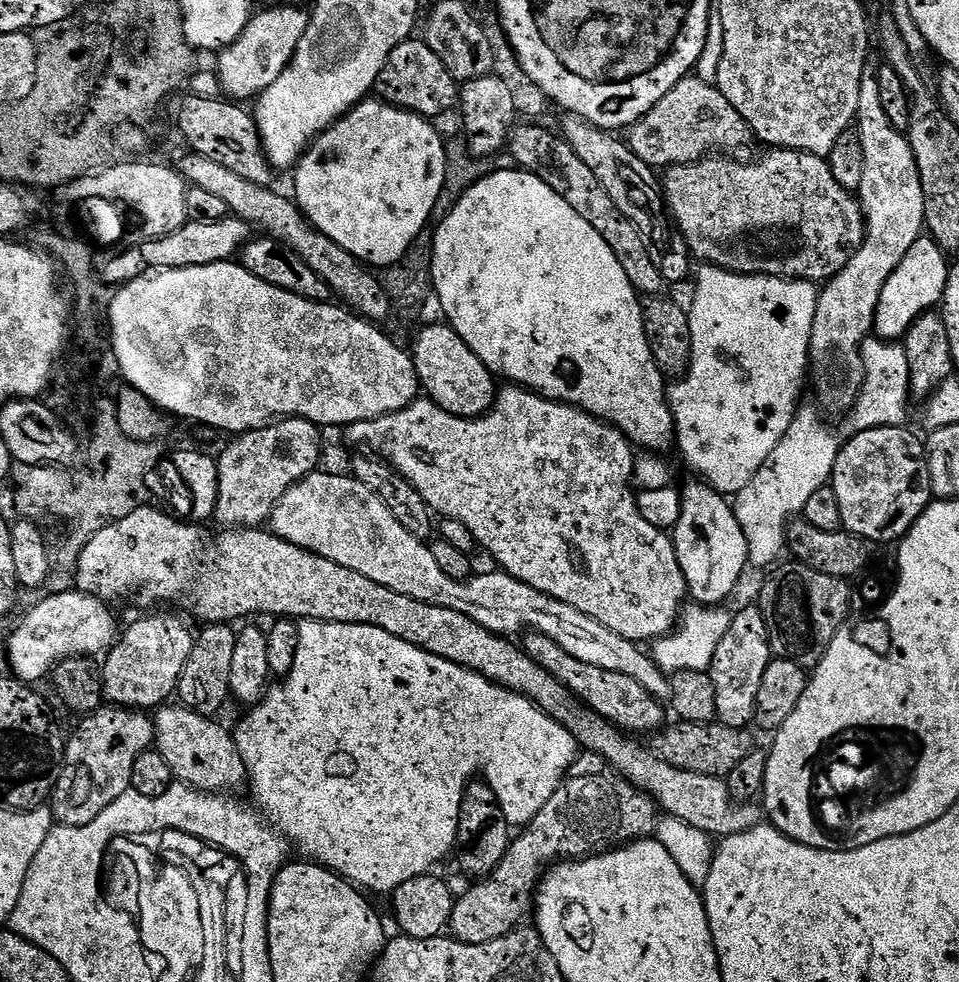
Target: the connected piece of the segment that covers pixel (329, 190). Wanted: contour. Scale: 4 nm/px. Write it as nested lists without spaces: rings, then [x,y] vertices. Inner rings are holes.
[[[365,98],[352,109],[351,112],[336,121],[335,124],[317,136],[311,144],[308,145],[308,151],[300,157],[295,169],[296,175],[296,193],[294,199],[300,206],[304,217],[311,222],[326,238],[338,242],[342,250],[346,250],[353,258],[360,261],[365,266],[371,266],[376,270],[383,270],[398,262],[407,252],[413,251],[416,239],[420,236],[420,231],[428,224],[428,219],[433,219],[438,194],[442,194],[442,182],[446,182],[446,140],[436,133],[436,128],[431,119],[419,116],[413,112],[408,112],[404,108],[395,108],[393,104],[385,104],[379,98]]]

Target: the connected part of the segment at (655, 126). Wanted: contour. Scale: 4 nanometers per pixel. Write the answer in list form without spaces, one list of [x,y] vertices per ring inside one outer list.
[[[689,74],[678,81],[674,90],[670,90],[670,94],[666,94],[666,98],[658,102],[658,106],[651,108],[637,124],[630,125],[626,130],[628,148],[634,150],[634,154],[638,154],[638,158],[649,164],[653,170],[667,170],[675,164],[693,164],[696,160],[711,157],[713,154],[740,154],[753,140],[752,128],[744,123],[742,114],[738,114],[738,110],[734,110],[734,106],[726,102],[715,83],[701,80],[695,74]]]

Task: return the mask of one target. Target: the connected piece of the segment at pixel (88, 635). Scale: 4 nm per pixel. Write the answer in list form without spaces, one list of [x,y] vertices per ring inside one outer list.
[[[74,591],[43,597],[24,616],[24,621],[12,632],[8,640],[8,664],[11,675],[32,686],[49,675],[57,664],[71,656],[99,657],[118,639],[116,620],[107,603],[85,592]]]

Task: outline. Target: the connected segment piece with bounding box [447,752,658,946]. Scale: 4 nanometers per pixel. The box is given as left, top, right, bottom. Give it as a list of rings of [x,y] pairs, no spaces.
[[[581,753],[575,763],[572,764],[570,770],[564,776],[564,780],[560,783],[558,790],[554,792],[550,798],[550,802],[546,802],[546,806],[542,806],[542,810],[538,810],[538,814],[533,818],[531,824],[527,825],[523,829],[524,832],[515,837],[512,843],[508,845],[508,855],[499,866],[494,869],[489,876],[483,877],[473,888],[468,888],[464,893],[455,897],[452,905],[452,913],[450,914],[450,922],[447,926],[447,931],[450,933],[451,939],[458,942],[466,942],[467,944],[473,944],[474,946],[482,946],[482,942],[494,942],[494,938],[502,938],[506,934],[515,932],[517,928],[521,927],[525,923],[524,915],[531,913],[534,908],[534,897],[536,895],[536,889],[541,883],[542,874],[547,872],[553,864],[563,861],[565,858],[569,860],[579,860],[585,856],[594,856],[597,854],[603,854],[613,848],[623,848],[625,844],[632,843],[633,840],[642,840],[651,837],[656,831],[658,823],[658,805],[646,792],[640,791],[639,788],[633,787],[631,783],[624,776],[618,775],[606,761],[601,758],[600,755],[594,755],[592,753]]]

